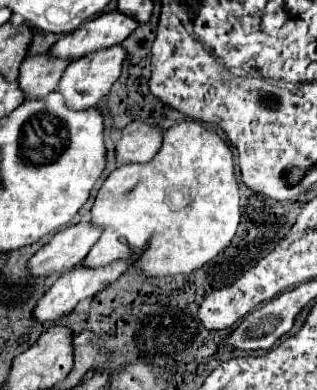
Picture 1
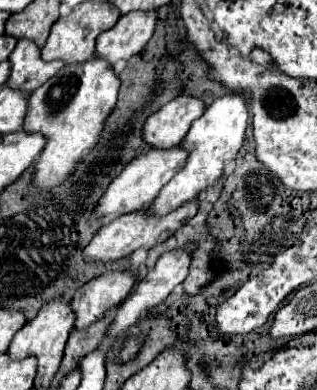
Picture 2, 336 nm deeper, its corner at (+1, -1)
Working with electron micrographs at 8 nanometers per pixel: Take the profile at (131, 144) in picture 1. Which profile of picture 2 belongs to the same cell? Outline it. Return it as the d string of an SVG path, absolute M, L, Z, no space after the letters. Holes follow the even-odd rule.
M181 94L167 102L145 122L143 138L155 148L171 148L183 142L193 120L205 112L205 102L201 98Z

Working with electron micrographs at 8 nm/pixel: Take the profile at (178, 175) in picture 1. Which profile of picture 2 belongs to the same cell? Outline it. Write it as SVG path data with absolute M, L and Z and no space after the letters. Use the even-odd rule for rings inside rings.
M233 92L233 94L225 94L225 96L217 98L205 110L205 114L193 122L189 134L181 142L189 150L189 158L187 158L185 168L171 178L171 182L159 192L155 202L149 206L149 210L155 212L157 216L163 216L163 214L175 210L177 206L193 200L209 186L213 186L221 178L227 160L233 160L235 154L239 152L239 148L243 144L245 130L247 130L247 120L249 120L247 100L243 98L241 92Z

